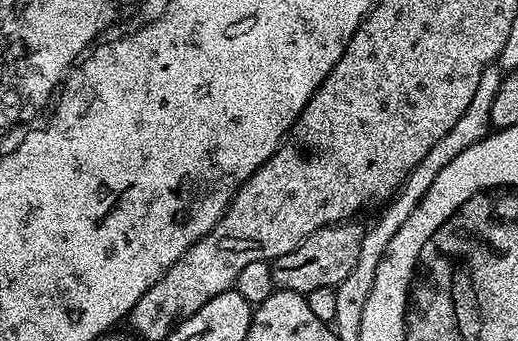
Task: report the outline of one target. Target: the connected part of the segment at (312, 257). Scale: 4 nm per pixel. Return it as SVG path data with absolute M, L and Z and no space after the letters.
M348 220L337 222L317 232L313 232L293 252L285 252L285 256L277 256L271 262L273 284L277 290L288 290L306 296L313 288L337 287L349 272L353 272L357 264L357 256L361 256L361 240L364 227L358 226L358 221Z

